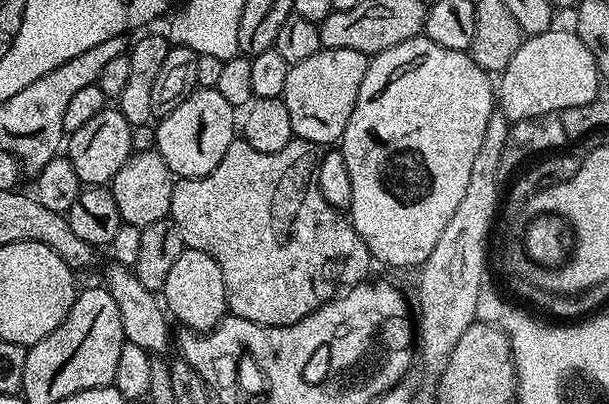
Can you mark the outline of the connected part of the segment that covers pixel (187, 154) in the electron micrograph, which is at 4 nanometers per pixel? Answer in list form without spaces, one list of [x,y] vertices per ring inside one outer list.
[[[198,88],[167,117],[156,123],[157,153],[163,156],[167,168],[178,179],[202,178],[210,174],[223,160],[223,152],[231,148],[235,107],[219,96],[216,88]]]

